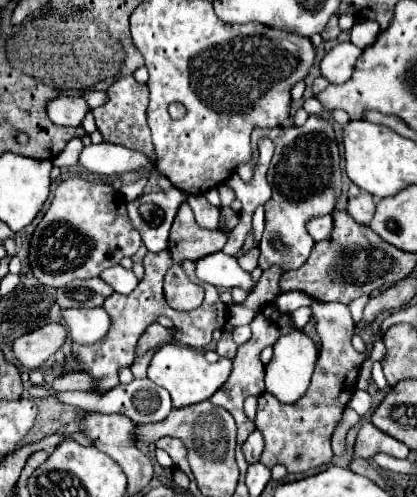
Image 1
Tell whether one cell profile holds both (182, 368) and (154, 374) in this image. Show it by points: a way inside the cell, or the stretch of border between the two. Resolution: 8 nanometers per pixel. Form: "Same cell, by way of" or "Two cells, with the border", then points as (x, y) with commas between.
Same cell, by way of (180, 370)

